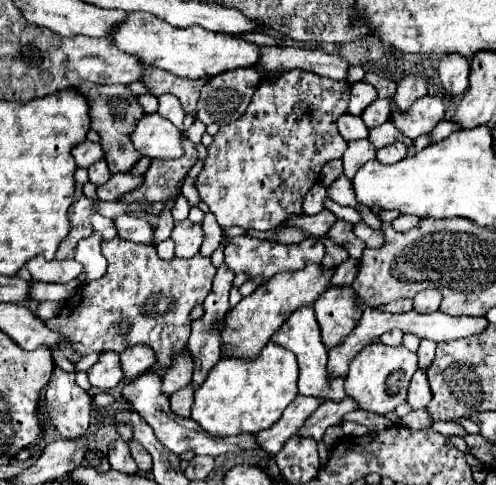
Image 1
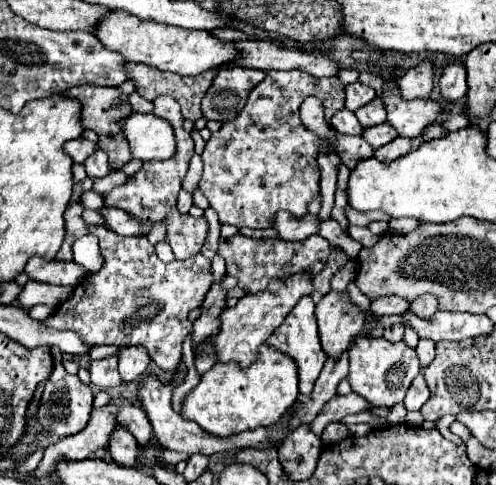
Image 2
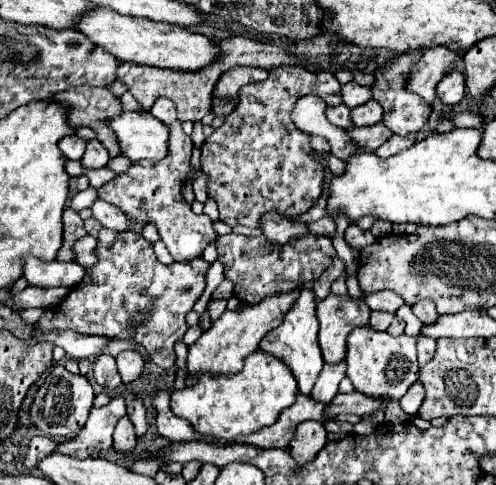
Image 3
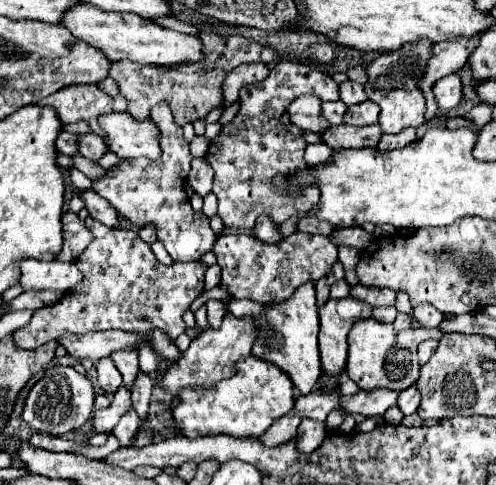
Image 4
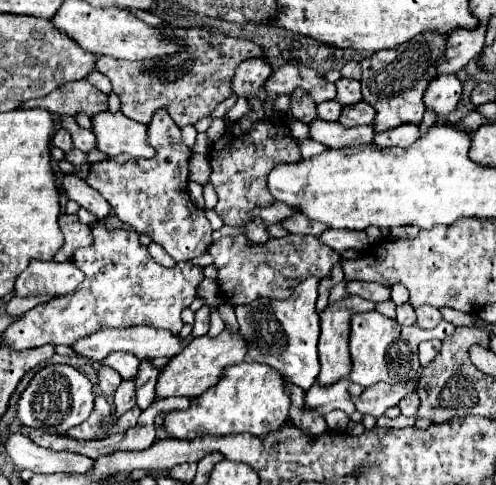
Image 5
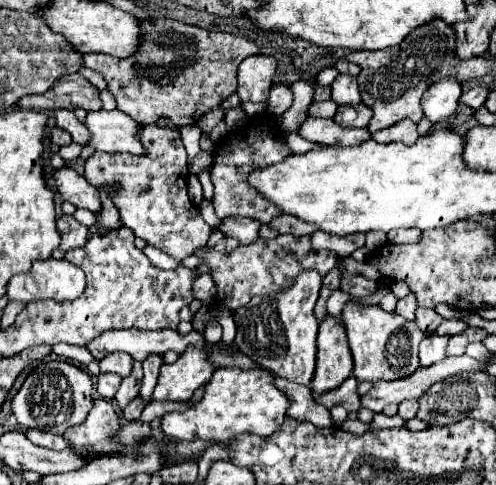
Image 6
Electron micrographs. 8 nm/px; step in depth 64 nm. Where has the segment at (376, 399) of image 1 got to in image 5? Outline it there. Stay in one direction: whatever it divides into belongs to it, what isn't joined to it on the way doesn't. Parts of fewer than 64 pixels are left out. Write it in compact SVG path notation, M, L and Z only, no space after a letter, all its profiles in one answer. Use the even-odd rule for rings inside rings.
M376 310L366 314L354 314L352 328L350 328L350 356L352 356L350 380L364 388L378 382L386 382L386 384L408 382L416 378L418 370L422 368L418 362L418 344L422 340L444 338L450 332L454 332L454 326L450 322L442 322L432 330L422 330L418 326L400 328L400 324L396 324L392 318L386 318Z

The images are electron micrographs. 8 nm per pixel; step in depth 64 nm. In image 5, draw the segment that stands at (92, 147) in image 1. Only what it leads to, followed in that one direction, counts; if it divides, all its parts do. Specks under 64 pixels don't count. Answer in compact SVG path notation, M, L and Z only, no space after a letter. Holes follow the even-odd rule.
M60 128L60 130L54 134L52 142L54 142L54 146L58 146L58 148L64 150L64 152L68 152L68 150L74 148L74 146L72 146L72 136L70 136L70 132L64 130L64 128Z

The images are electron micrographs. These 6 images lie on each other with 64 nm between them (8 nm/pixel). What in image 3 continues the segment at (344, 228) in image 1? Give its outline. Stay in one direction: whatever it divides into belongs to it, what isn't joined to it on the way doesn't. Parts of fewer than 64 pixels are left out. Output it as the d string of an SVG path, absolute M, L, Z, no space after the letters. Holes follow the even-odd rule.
M330 216L320 218L318 222L310 222L308 228L310 228L312 234L320 234L320 236L326 236L326 238L334 238L334 234L336 234L336 224Z

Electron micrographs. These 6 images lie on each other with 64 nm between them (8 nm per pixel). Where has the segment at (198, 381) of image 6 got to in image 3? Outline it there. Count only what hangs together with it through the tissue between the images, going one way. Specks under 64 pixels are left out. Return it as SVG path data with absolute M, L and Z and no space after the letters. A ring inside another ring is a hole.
M300 288L294 292L280 292L276 296L266 296L258 304L248 304L244 302L238 310L226 310L208 332L204 332L196 344L190 346L188 350L188 372L190 374L204 374L204 372L214 372L214 374L236 374L244 366L244 358L250 356L254 350L258 350L260 340L274 330L276 326L282 324L284 314L292 308L300 294Z

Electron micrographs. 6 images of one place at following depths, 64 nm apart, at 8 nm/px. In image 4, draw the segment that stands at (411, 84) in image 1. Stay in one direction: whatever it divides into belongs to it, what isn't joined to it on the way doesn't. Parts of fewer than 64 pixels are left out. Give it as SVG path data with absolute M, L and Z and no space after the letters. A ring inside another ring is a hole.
M474 36L472 40L448 40L448 42L438 42L432 48L432 56L426 64L426 72L422 80L418 82L418 88L422 90L426 104L428 104L428 120L434 118L436 112L436 100L432 94L434 82L438 82L442 76L458 72L462 68L476 44L480 42L480 36Z

